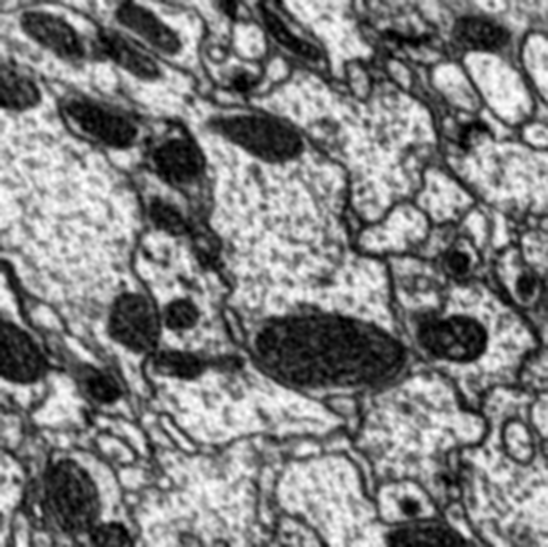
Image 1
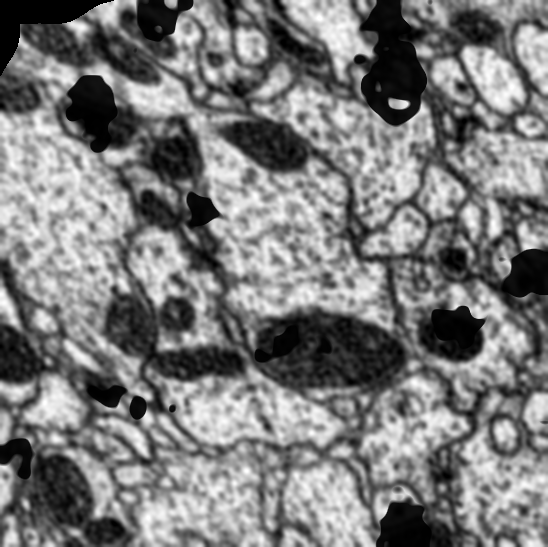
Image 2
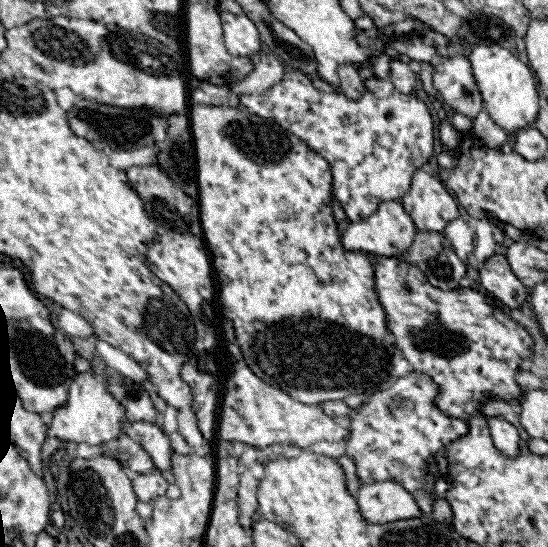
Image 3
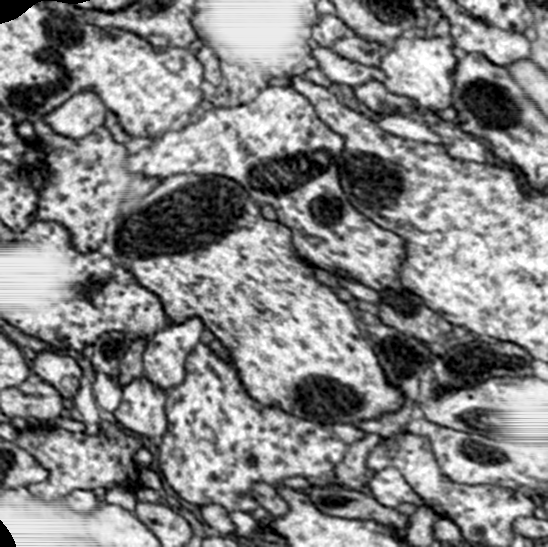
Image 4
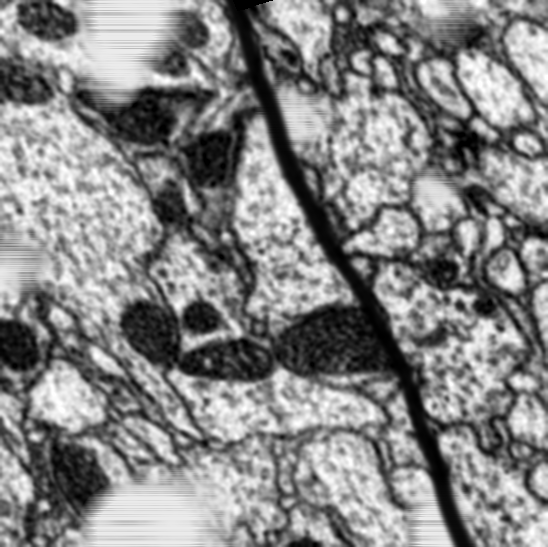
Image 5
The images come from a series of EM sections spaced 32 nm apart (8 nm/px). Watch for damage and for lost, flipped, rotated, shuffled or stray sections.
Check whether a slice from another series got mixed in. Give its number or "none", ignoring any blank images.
none

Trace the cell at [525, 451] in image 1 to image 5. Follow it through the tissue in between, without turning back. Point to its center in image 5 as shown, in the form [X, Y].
[458, 339]

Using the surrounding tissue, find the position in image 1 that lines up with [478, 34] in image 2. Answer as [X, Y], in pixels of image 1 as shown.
[484, 41]

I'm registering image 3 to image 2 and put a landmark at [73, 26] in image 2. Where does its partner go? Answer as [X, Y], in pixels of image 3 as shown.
[89, 32]

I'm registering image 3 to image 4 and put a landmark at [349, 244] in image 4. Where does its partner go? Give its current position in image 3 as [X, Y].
[202, 278]

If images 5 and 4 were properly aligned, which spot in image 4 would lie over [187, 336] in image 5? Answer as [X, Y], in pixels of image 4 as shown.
[331, 189]

